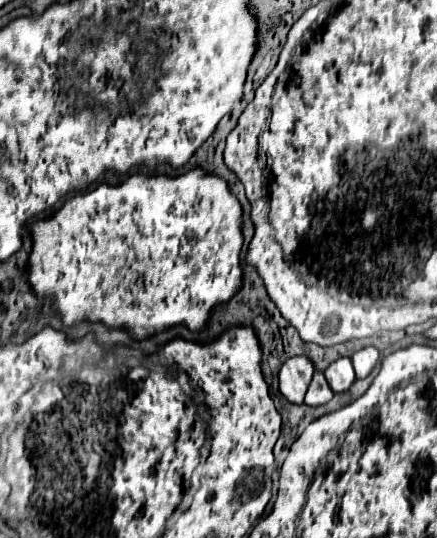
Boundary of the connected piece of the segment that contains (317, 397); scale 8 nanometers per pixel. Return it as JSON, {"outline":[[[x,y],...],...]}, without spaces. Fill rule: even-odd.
{"outline":[[[315,373],[311,379],[311,385],[305,393],[305,405],[309,407],[317,407],[317,405],[325,405],[327,401],[331,401],[333,391],[329,389],[323,373]]]}

